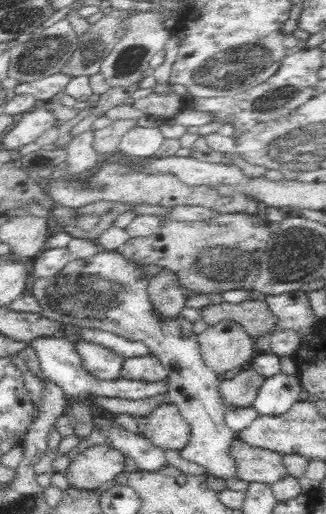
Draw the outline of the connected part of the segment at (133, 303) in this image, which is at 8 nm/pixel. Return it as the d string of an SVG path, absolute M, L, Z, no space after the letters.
M104 250L86 259L72 260L53 277L35 280L32 295L39 302L45 317L67 325L70 330L83 327L103 329L119 337L125 337L129 341L145 343L149 347L150 354L159 359L167 372L167 401L179 408L179 413L190 425L191 439L189 444L181 450L181 458L207 469L209 476L222 480L238 479L234 461L231 461L229 454L230 446L237 437L233 434L233 430L225 425L226 409L221 400L221 394L219 394L217 373L204 364L198 344L198 335L193 332L192 323L189 320L177 317L165 322L161 320L161 316L153 312L148 292L149 276L150 274L143 267L127 260L118 250Z

